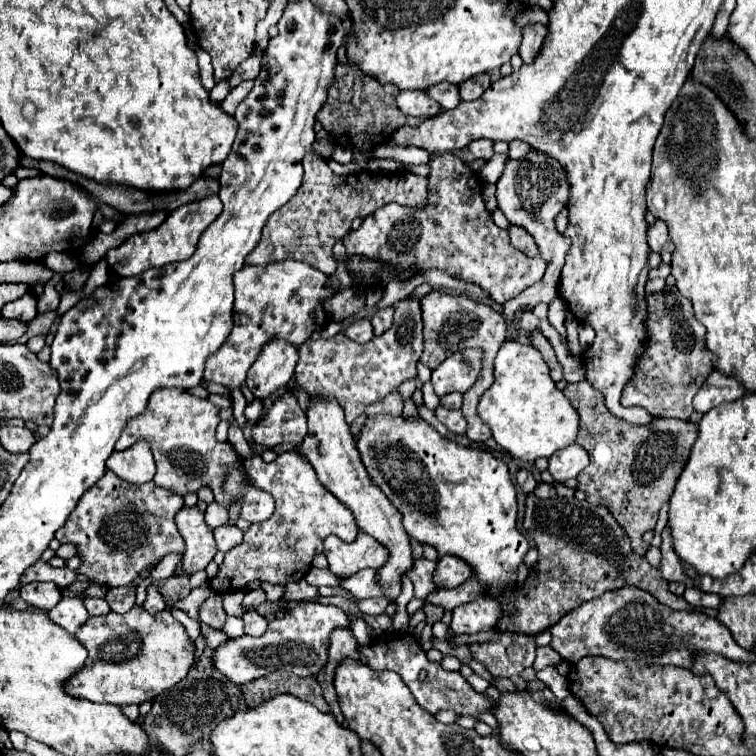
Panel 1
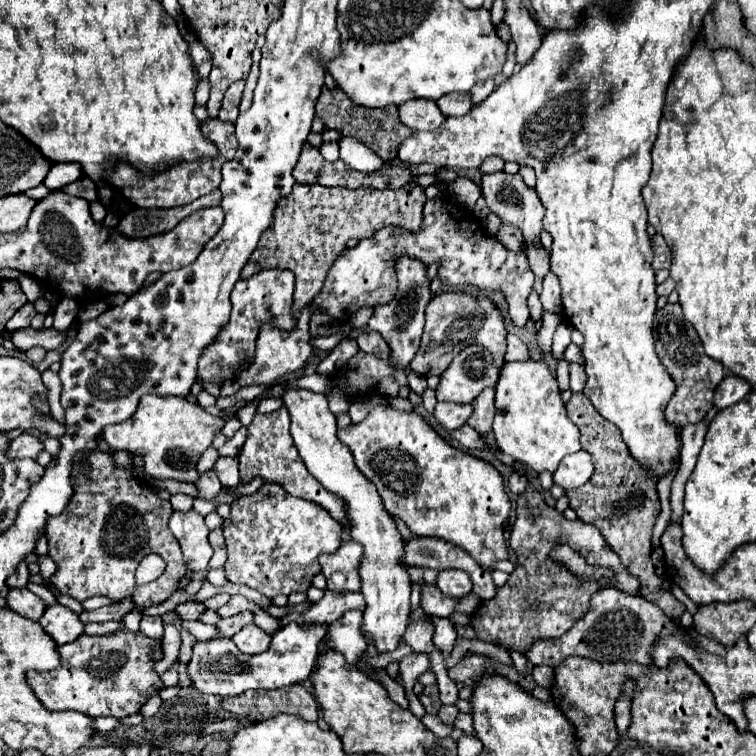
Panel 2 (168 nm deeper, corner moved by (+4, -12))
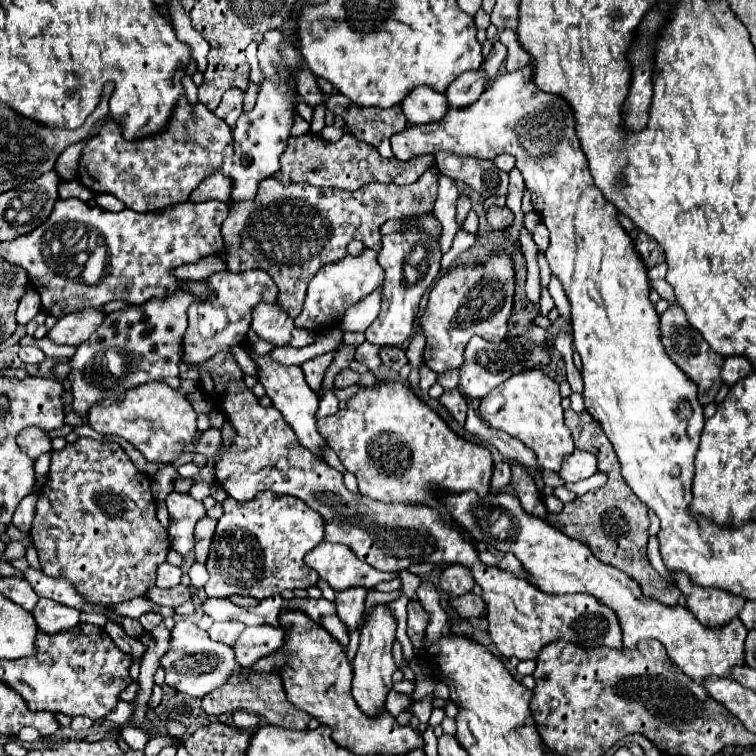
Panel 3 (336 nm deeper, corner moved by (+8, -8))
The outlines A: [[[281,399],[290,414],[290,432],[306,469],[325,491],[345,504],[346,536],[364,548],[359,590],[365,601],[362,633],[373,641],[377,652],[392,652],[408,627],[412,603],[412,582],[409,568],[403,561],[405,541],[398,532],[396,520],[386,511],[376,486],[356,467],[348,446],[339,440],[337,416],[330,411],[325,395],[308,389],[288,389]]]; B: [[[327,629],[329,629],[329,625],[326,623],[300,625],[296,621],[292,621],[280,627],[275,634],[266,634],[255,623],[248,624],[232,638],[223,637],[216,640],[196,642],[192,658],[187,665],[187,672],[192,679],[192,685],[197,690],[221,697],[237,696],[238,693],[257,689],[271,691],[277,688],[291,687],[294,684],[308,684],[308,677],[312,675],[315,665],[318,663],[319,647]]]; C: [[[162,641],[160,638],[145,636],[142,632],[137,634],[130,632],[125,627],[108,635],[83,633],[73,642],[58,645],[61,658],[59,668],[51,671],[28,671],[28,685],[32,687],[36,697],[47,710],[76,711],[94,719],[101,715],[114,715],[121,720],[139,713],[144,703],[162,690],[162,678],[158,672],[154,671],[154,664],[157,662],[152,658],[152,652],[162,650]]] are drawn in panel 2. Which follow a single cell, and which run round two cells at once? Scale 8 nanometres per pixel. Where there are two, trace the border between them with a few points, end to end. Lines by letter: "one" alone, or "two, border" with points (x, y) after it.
A: one
B: two, border (271, 634), (267, 648), (260, 653), (253, 654), (241, 651), (231, 641), (231, 638)
C: one

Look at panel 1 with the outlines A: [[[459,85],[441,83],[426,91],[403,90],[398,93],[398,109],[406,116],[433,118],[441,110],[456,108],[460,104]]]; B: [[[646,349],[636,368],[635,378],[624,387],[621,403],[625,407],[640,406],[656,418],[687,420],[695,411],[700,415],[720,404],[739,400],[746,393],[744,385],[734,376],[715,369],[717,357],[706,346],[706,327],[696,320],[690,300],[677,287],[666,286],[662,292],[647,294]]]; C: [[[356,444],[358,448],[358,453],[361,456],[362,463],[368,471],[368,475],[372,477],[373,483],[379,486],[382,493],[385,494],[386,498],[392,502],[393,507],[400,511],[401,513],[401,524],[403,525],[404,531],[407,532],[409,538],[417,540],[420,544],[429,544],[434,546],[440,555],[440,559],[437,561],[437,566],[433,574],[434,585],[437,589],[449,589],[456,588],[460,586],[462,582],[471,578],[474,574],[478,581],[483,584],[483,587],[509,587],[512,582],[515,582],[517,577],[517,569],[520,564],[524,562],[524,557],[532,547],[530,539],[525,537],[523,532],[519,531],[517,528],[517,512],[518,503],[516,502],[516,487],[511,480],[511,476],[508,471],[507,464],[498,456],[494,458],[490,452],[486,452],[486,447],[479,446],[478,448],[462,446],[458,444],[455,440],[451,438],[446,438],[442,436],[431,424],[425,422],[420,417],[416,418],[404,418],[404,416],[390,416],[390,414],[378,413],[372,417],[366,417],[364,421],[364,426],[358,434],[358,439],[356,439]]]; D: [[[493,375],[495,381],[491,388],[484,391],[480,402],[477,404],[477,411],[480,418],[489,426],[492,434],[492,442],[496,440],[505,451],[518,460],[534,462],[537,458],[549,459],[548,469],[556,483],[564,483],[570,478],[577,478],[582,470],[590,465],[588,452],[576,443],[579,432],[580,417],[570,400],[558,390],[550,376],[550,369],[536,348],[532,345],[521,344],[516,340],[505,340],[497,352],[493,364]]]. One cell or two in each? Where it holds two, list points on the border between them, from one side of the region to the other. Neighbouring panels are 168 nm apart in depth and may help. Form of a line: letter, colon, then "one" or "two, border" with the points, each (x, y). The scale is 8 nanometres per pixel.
A: two, border (424, 91), (434, 99), (443, 108)
B: two, border (714, 368), (707, 375), (692, 398), (692, 407), (695, 410)
C: two, border (440, 555), (449, 553), (461, 557), (474, 573)
D: two, border (575, 443), (557, 450), (549, 459)

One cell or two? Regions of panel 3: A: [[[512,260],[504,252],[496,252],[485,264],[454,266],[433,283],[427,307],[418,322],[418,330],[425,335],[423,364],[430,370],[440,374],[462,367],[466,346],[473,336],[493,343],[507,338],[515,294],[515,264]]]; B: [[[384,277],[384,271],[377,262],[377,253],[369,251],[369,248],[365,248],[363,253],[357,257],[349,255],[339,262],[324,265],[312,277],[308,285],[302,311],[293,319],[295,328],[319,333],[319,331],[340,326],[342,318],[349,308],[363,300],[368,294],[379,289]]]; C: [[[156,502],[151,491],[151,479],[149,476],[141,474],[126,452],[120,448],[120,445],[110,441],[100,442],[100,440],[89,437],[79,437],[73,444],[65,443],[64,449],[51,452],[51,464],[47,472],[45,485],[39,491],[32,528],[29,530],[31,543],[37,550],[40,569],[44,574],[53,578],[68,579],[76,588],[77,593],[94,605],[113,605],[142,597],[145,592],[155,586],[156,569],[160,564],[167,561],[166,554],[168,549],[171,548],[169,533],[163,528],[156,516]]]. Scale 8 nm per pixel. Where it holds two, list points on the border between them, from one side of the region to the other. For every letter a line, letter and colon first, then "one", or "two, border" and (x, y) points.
A: one
B: one
C: one

